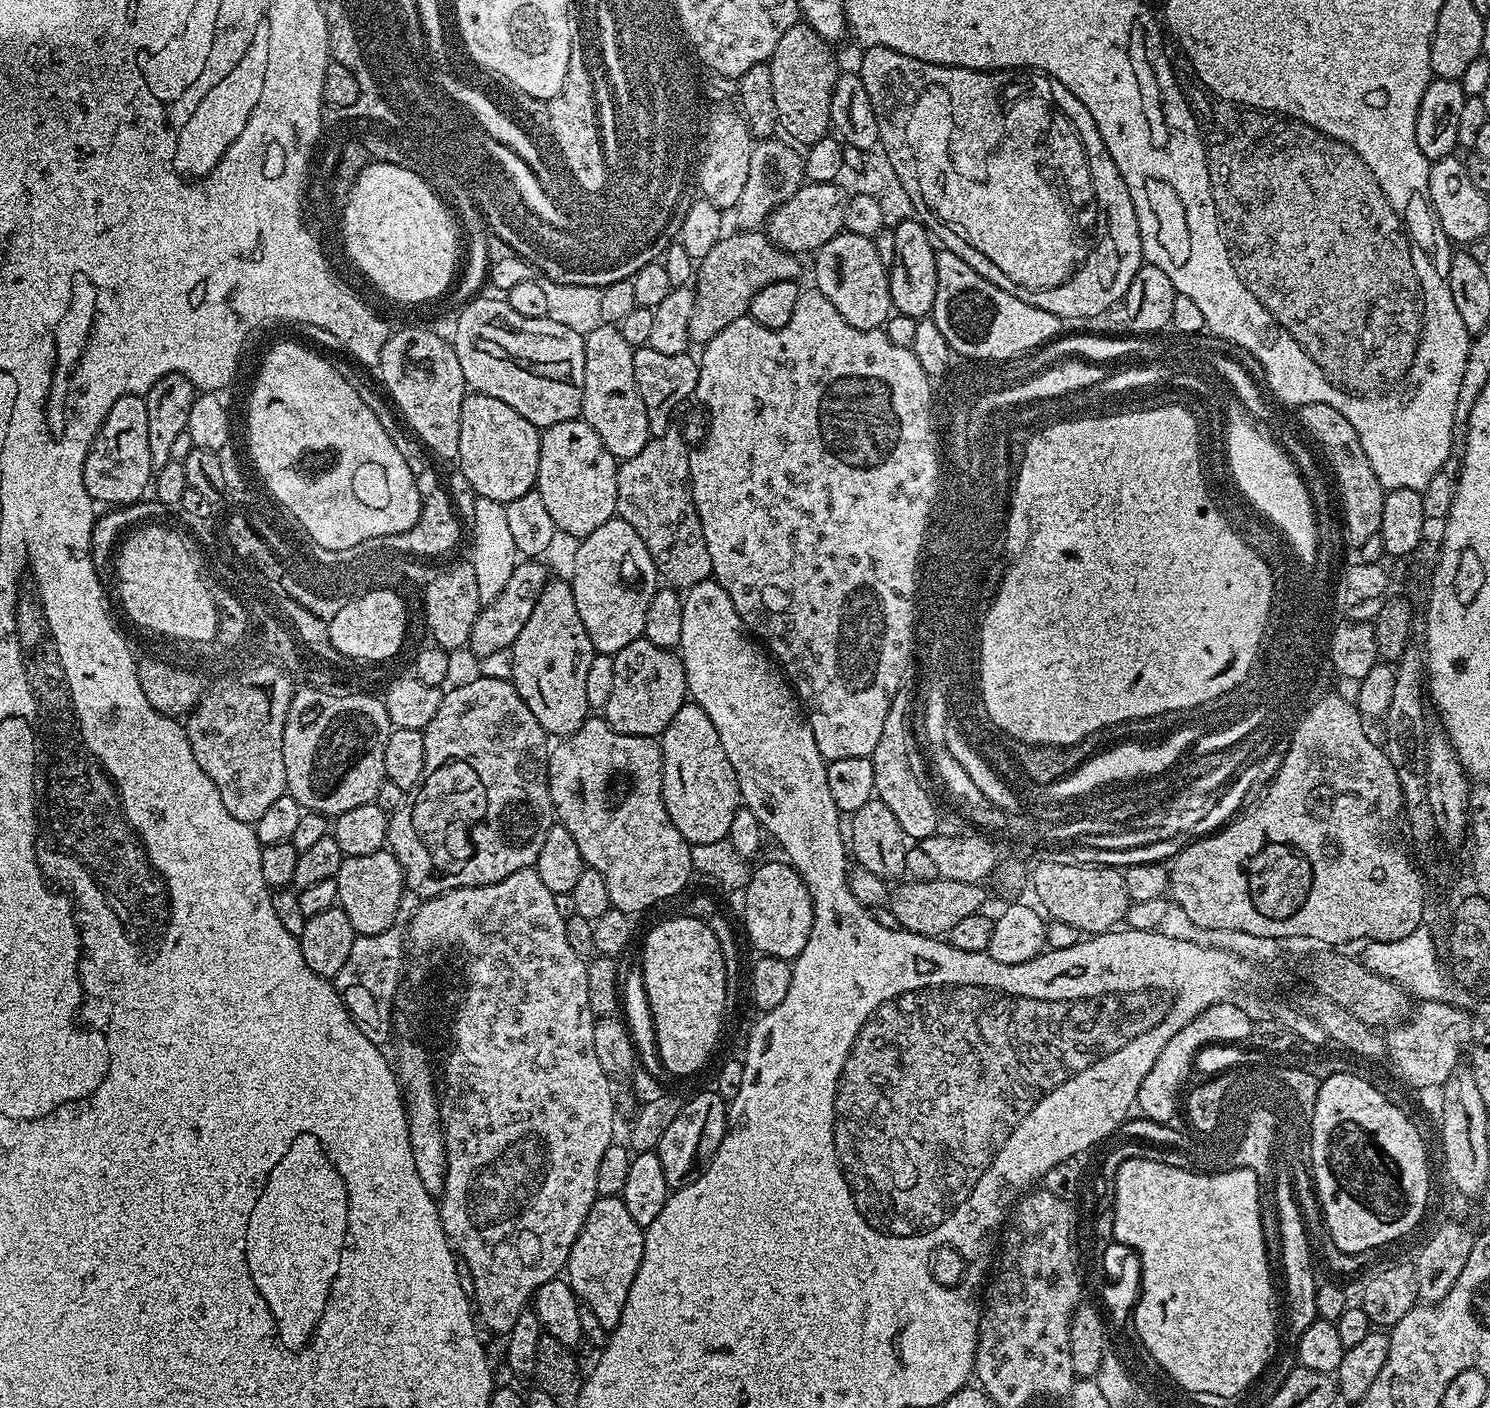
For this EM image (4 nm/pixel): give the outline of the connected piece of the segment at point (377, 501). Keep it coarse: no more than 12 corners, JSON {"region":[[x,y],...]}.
{"region":[[264,356],[248,444],[323,543],[418,522],[416,475],[356,384]]}

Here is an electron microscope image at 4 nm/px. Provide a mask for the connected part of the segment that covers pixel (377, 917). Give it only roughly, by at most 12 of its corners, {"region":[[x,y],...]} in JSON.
{"region":[[390,850],[345,856],[338,907],[357,936],[397,923],[404,871]]}

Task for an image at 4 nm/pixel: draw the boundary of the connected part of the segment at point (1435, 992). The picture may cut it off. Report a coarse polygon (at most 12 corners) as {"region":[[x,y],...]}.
{"region":[[1428,927],[1394,942],[1369,941],[1372,973],[1417,1001],[1469,1009]]}

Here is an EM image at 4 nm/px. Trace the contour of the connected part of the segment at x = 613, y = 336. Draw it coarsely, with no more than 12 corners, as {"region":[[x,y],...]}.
{"region":[[619,327],[584,336],[582,418],[617,461],[649,440],[634,350]]}

